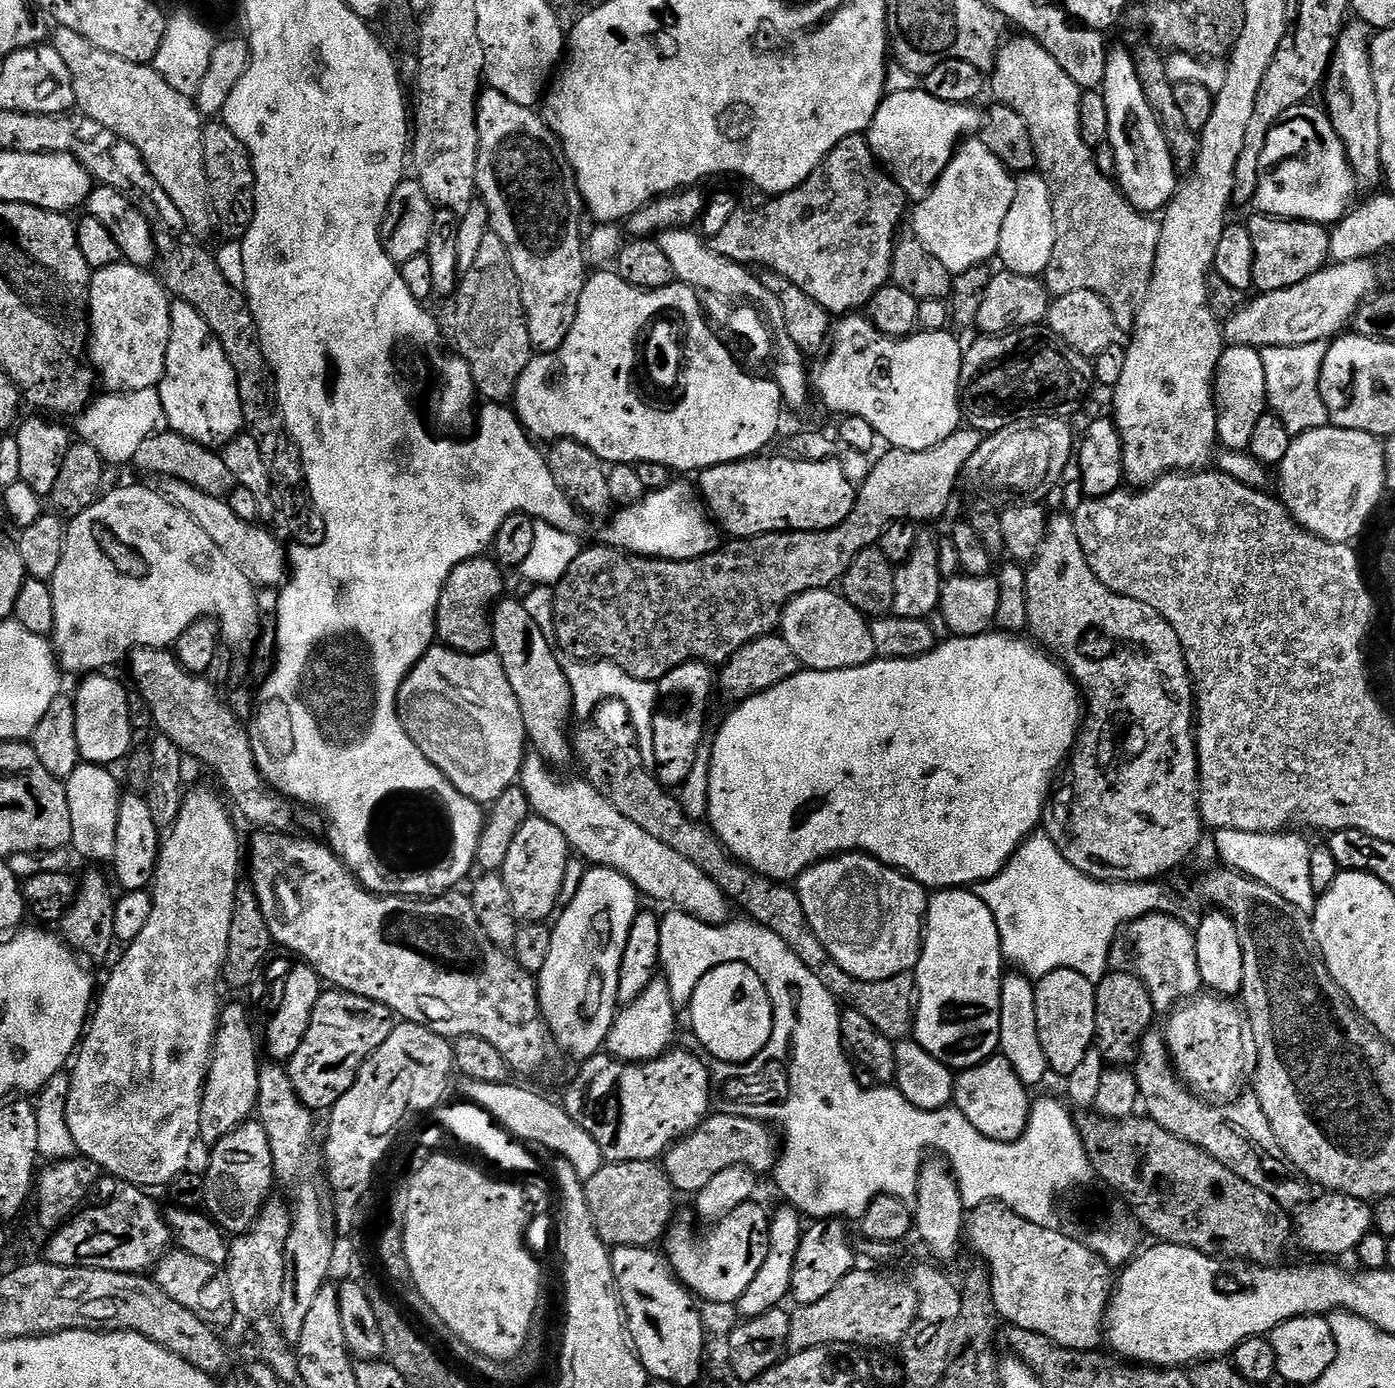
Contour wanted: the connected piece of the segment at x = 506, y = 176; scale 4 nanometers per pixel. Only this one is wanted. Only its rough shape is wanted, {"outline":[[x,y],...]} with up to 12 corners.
{"outline":[[485,87],[476,190],[537,353],[578,314],[586,209],[535,107]]}

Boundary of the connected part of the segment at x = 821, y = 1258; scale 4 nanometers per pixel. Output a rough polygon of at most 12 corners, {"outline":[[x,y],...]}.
{"outline":[[843,1219],[804,1229],[791,1299],[818,1302],[857,1267]]}

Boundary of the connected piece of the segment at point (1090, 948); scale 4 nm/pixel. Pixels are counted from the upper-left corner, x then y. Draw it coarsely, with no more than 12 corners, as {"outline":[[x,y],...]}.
{"outline":[[1034,834],[974,891],[1037,980],[1097,984],[1125,924],[1202,909],[1160,884],[1090,879]]}

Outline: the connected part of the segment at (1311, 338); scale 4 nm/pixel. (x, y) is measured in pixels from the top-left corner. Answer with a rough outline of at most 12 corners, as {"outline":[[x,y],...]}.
{"outline":[[1372,260],[1325,266],[1259,293],[1225,341],[1289,348],[1330,340],[1377,291]]}

